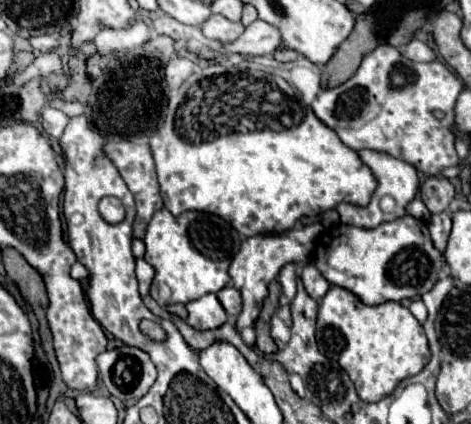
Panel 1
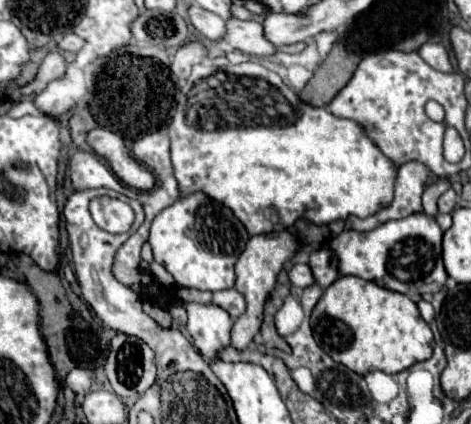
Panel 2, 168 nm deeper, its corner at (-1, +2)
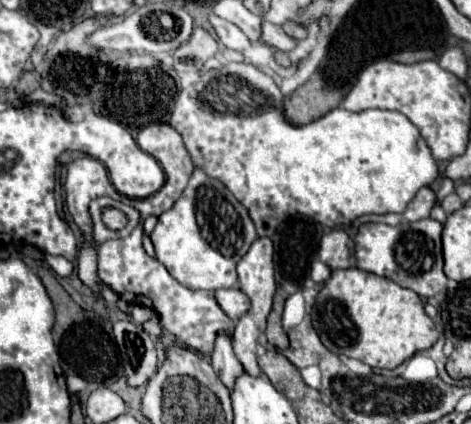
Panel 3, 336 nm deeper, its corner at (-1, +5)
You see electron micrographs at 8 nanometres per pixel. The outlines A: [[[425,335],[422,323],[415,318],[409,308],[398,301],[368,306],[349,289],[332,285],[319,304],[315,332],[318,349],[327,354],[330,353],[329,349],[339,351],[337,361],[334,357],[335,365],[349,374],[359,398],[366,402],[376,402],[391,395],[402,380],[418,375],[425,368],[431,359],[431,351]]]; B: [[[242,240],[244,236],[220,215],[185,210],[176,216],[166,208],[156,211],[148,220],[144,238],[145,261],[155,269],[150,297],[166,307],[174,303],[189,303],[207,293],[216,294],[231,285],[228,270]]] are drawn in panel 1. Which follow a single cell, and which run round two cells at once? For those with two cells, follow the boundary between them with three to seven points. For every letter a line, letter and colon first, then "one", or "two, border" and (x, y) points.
A: one
B: one

